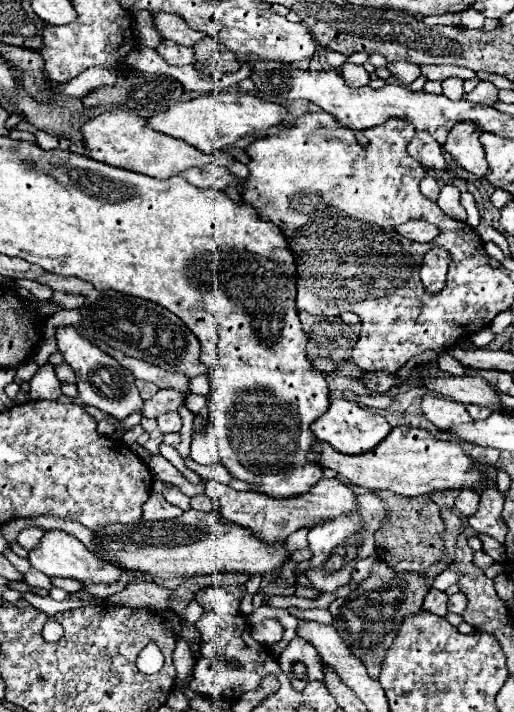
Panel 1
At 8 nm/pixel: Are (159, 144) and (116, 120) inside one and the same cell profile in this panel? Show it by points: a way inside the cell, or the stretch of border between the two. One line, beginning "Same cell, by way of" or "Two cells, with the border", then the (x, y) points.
Same cell, by way of (119, 136)

